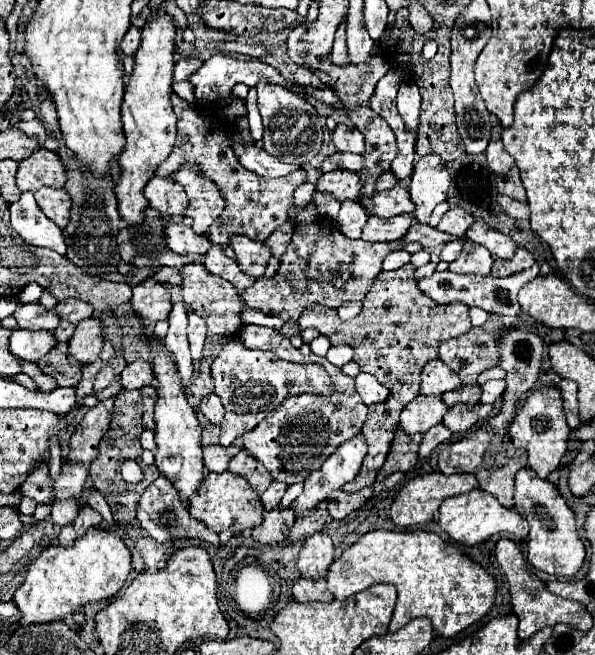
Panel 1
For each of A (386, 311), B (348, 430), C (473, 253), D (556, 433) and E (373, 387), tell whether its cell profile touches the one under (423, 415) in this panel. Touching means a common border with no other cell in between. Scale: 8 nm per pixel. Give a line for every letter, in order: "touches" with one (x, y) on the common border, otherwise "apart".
A: touches (404, 407)
B: apart
C: apart
D: apart
E: apart

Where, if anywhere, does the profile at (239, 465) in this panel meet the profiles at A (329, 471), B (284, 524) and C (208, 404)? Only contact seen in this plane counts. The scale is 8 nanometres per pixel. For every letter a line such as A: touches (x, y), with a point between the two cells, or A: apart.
A: apart
B: apart
C: apart

